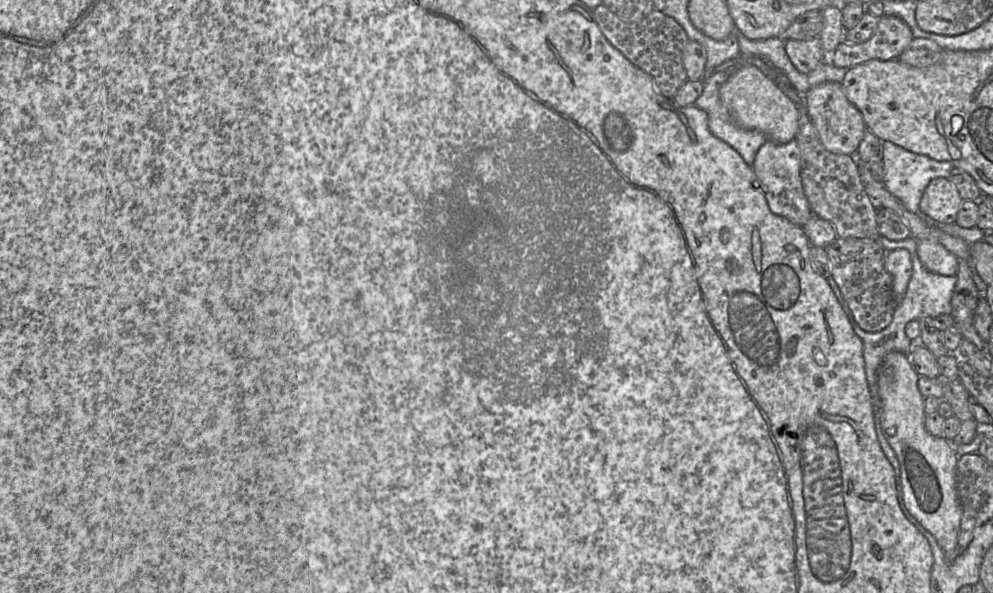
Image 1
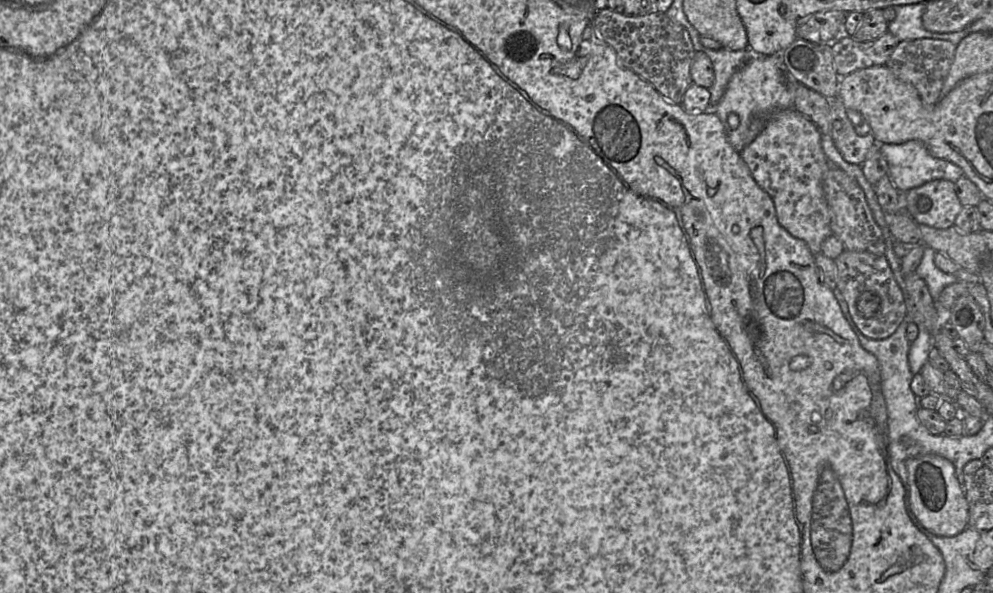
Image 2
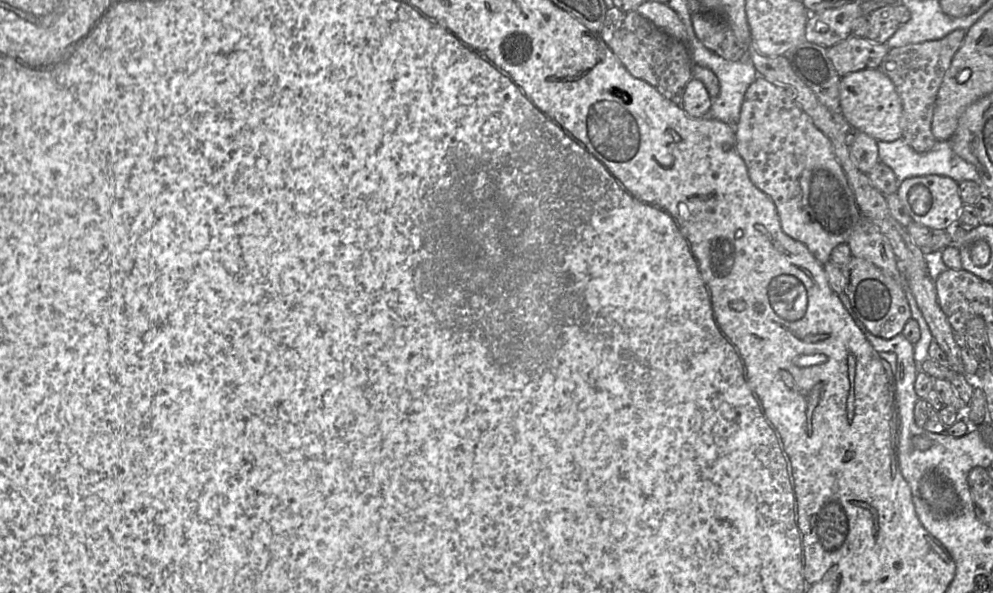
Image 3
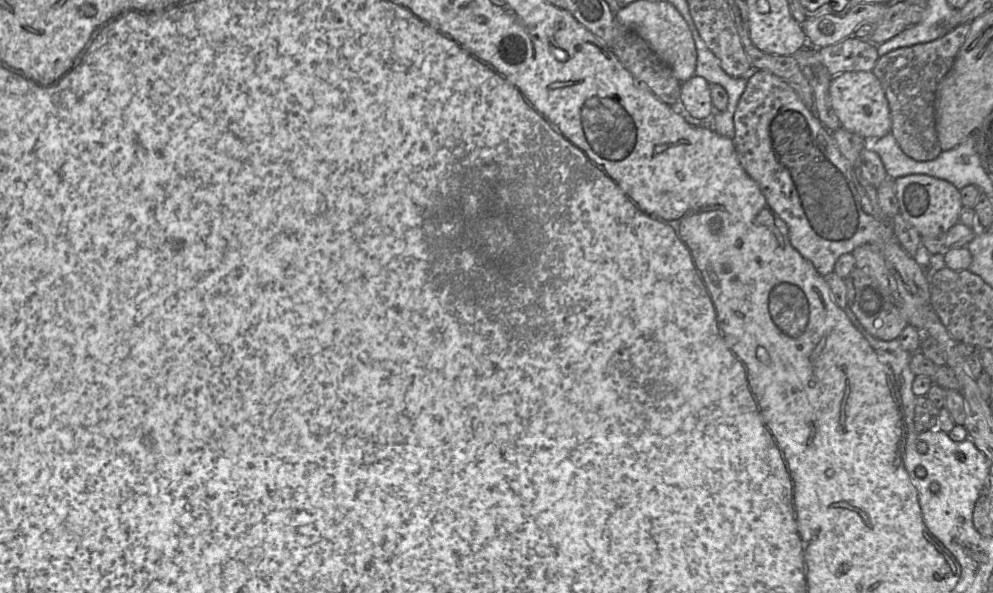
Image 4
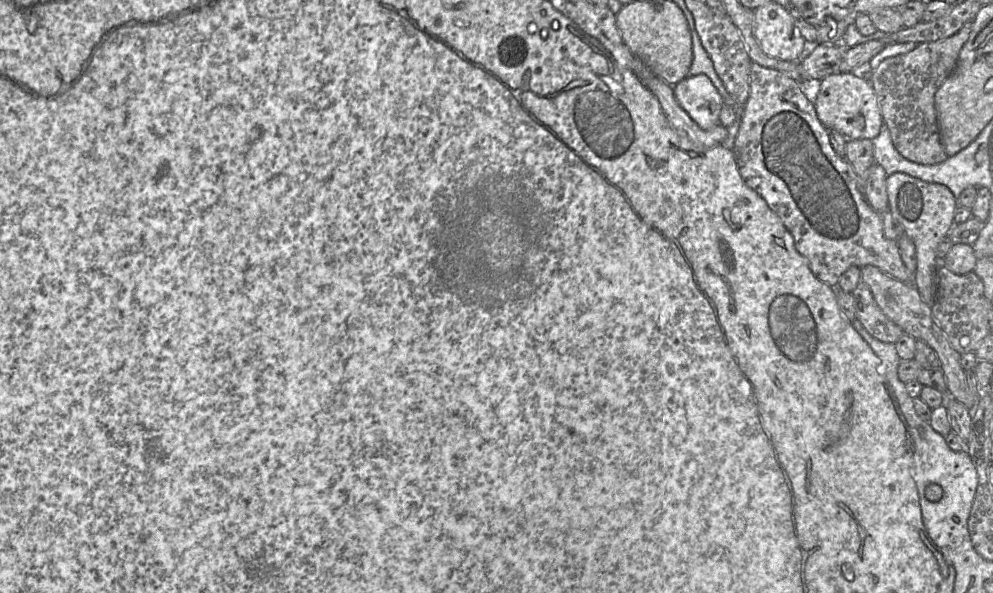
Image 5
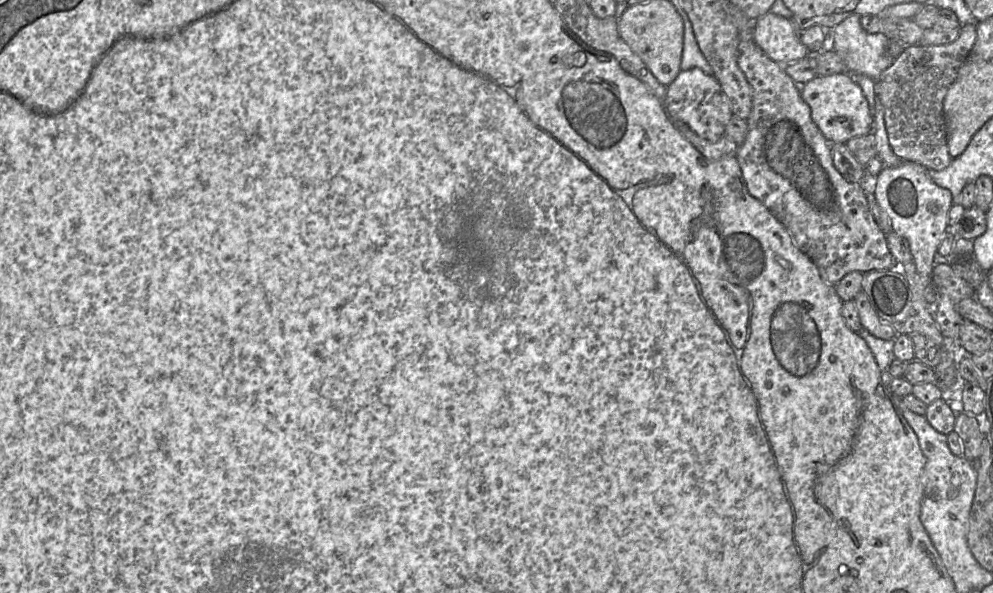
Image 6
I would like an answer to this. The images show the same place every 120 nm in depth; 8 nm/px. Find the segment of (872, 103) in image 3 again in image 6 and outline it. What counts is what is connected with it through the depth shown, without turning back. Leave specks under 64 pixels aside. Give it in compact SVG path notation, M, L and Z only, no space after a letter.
M838 73L827 76L816 76L803 85L800 91L801 97L811 110L811 118L821 133L830 144L845 144L848 140L872 133L873 115L868 101L860 86L854 81L849 73Z

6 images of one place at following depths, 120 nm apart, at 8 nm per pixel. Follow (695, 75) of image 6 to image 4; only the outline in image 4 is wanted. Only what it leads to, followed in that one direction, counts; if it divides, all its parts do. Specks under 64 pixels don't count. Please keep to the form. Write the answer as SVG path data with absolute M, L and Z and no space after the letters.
M693 76L681 84L680 108L687 116L704 119L714 113L710 84L701 76Z

